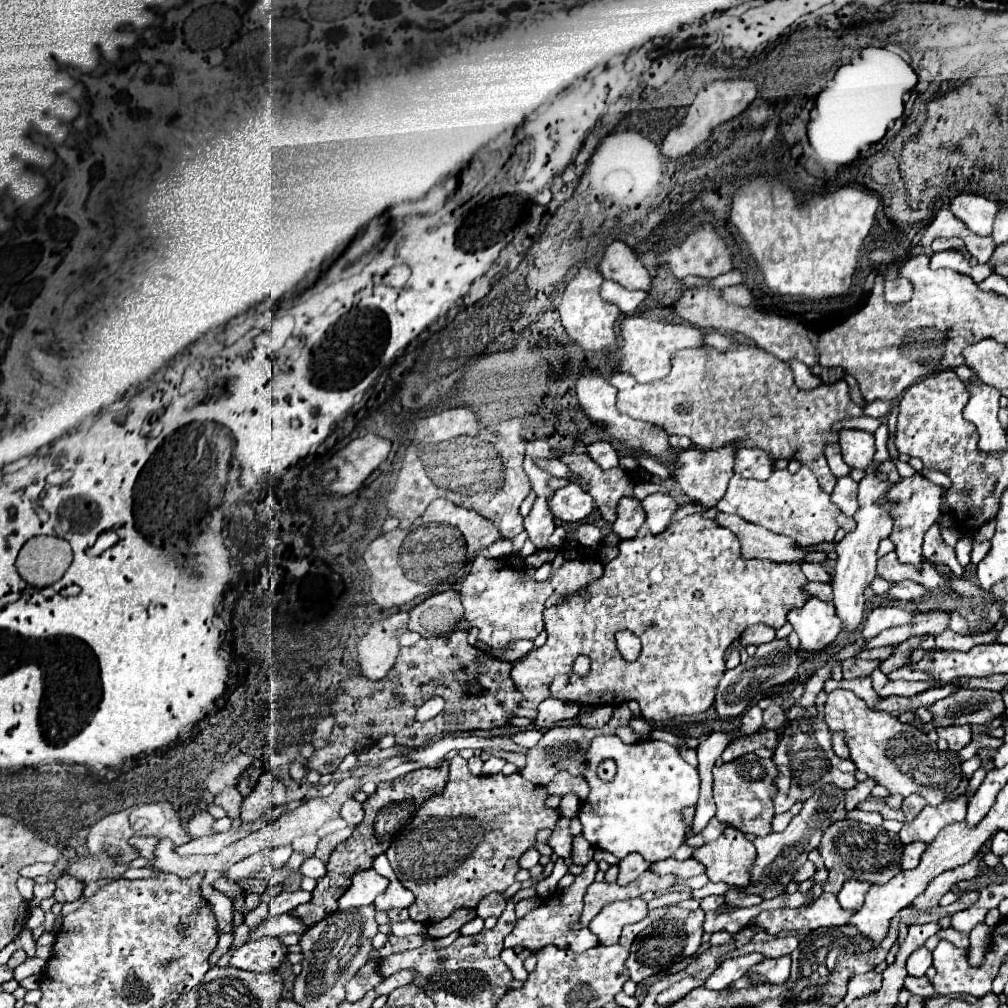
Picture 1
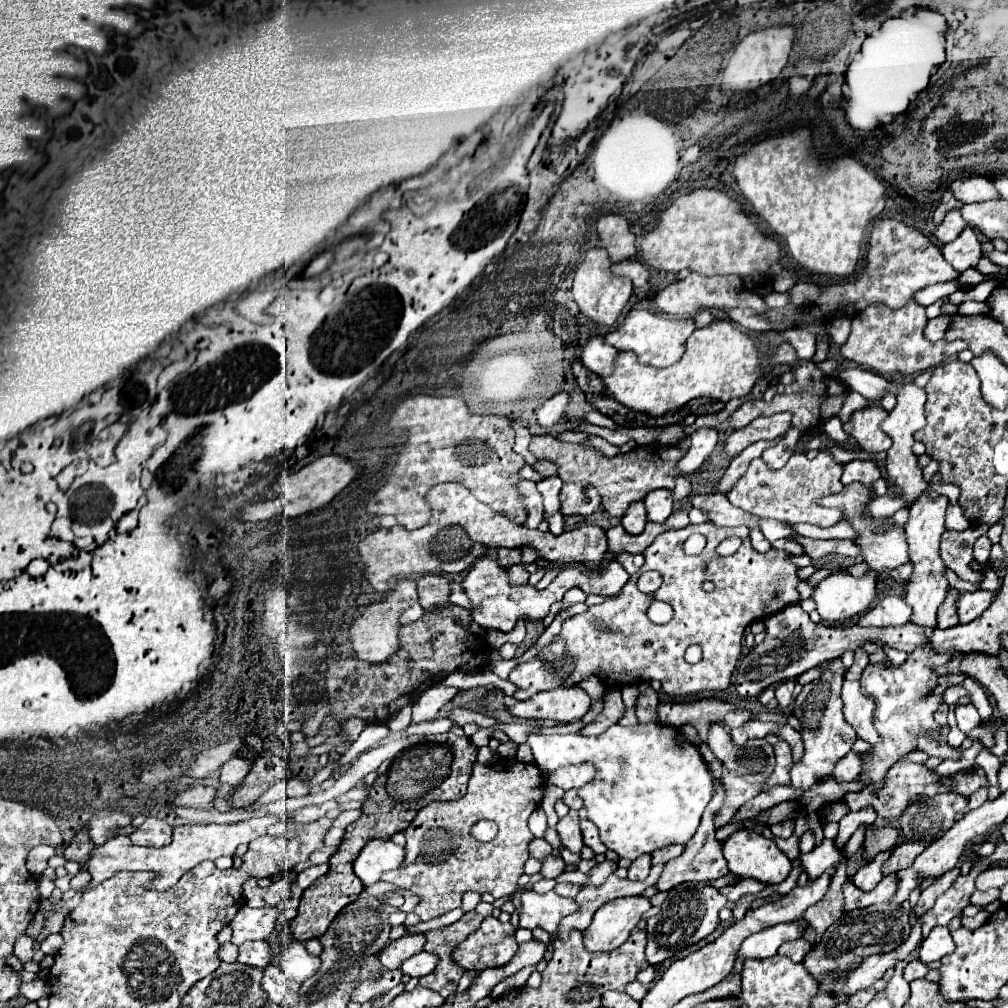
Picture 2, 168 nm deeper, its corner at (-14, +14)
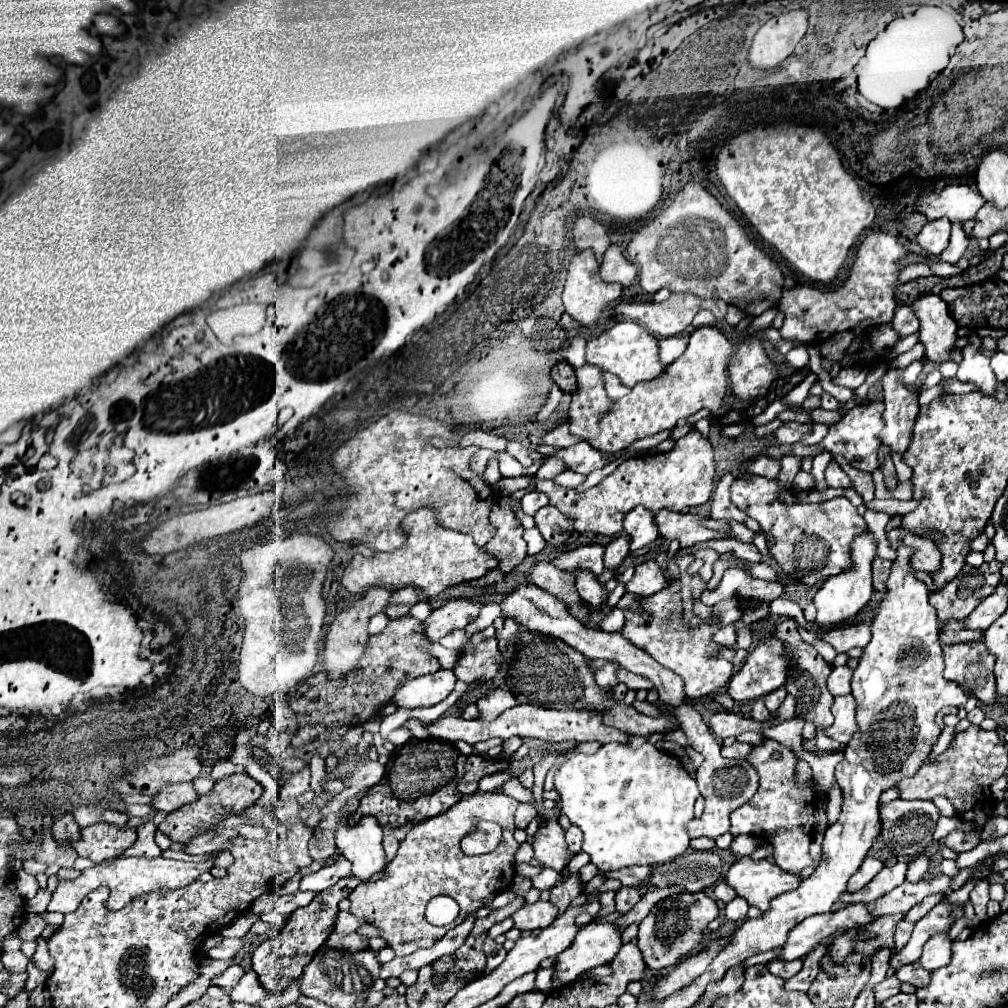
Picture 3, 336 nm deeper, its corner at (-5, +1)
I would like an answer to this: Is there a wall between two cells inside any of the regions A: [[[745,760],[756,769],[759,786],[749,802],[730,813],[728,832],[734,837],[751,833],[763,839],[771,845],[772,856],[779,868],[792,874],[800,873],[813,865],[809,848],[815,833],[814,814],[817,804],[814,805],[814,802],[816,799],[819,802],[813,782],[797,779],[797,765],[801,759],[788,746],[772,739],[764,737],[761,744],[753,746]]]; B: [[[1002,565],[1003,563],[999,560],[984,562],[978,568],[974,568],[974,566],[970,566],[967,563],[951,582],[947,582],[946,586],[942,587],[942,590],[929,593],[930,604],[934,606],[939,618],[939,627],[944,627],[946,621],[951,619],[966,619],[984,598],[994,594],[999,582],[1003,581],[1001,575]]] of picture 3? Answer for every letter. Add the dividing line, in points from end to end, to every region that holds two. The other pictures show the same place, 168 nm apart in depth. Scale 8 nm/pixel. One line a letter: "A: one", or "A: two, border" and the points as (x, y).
A: one
B: one

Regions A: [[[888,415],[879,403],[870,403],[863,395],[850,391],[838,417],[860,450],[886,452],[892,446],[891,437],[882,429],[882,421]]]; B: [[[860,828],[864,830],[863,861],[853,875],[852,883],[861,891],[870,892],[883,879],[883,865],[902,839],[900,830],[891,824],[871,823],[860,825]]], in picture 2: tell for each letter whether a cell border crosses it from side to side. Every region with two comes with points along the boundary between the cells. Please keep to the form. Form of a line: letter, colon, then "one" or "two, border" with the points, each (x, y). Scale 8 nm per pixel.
A: two, border (871, 403), (864, 408), (856, 410), (844, 424)
B: two, border (890, 852), (881, 851), (873, 860), (867, 861), (861, 866)

